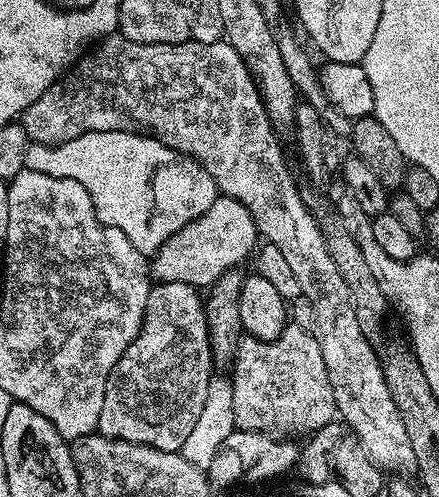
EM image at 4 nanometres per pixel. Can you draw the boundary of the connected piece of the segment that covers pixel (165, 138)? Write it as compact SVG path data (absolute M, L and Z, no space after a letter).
M121 34L108 36L105 40L99 40L79 59L73 68L69 69L52 86L48 86L48 90L44 90L44 94L40 94L40 98L36 98L36 102L32 102L32 106L28 106L28 110L22 112L20 123L31 142L43 145L66 143L70 139L80 138L89 132L132 132L136 136L153 136L161 144L171 148L173 152L180 152L182 155L190 157L204 170L208 170L212 182L216 182L219 193L228 198L234 198L236 202L240 202L240 206L244 206L244 210L248 210L248 214L252 214L252 218L258 227L259 237L265 243L276 246L276 250L280 250L280 254L288 261L288 267L292 270L292 275L296 277L296 282L300 282L301 299L308 301L312 306L312 318L314 319L312 331L318 340L320 354L324 354L324 366L328 370L328 382L332 382L334 387L334 406L337 415L358 435L363 450L370 455L370 461L373 464L377 464L387 473L394 472L390 474L410 474L406 472L413 473L415 471L412 442L408 442L408 430L404 430L400 410L396 410L396 402L392 402L392 394L388 394L388 386L384 382L384 374L382 373L382 360L380 356L374 353L377 352L375 345L371 344L368 338L364 338L364 330L360 330L360 318L356 318L356 306L352 302L352 290L348 290L348 282L344 282L344 278L340 278L340 270L336 270L336 262L332 262L332 256L328 254L328 246L324 246L324 236L318 228L318 221L311 215L309 208L302 200L300 187L298 188L289 170L286 169L286 158L282 154L281 146L278 145L277 136L279 135L271 126L266 108L263 105L258 88L250 76L250 71L247 70L246 63L240 58L232 45L225 40L212 44L201 44L200 42L141 44L140 42L132 42Z

